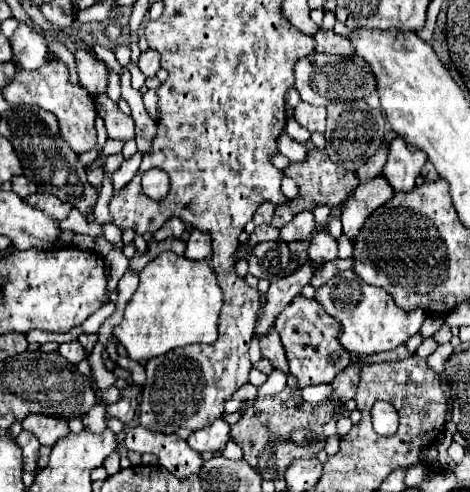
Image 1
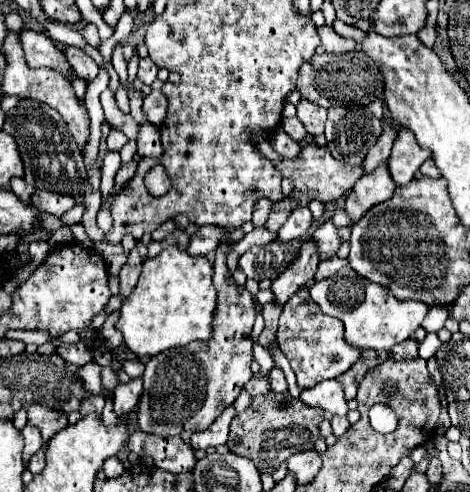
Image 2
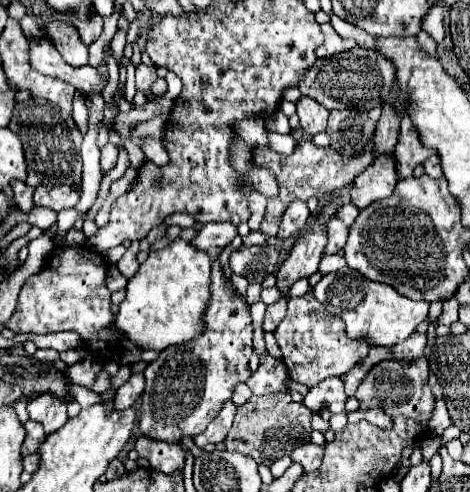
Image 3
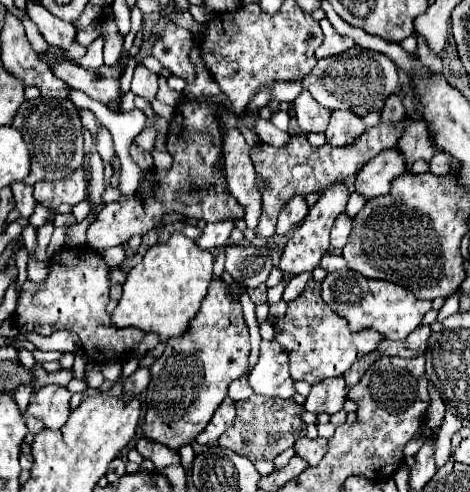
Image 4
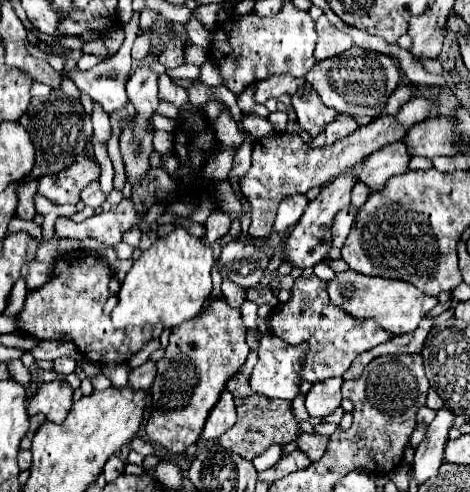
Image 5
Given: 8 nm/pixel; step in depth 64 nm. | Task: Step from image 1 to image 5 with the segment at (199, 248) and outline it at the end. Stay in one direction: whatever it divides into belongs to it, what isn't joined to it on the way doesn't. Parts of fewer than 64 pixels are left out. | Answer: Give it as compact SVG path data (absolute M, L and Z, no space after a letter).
M212 212L208 216L208 222L206 222L206 234L204 234L204 242L206 244L212 244L216 240L220 240L222 236L226 236L230 230L230 216L226 212Z

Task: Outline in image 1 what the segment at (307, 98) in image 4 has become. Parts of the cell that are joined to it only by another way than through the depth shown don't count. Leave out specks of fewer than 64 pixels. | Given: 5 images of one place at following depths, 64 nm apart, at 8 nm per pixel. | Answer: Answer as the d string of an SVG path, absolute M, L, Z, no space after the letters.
M300 102L294 110L292 110L292 118L304 126L310 132L320 132L324 134L326 130L326 108L316 108L312 104Z

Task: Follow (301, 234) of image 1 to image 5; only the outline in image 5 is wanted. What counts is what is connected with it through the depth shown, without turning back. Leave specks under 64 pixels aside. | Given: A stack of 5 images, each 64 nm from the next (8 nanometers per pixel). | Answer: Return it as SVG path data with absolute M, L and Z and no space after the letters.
M296 194L296 196L284 198L280 202L280 208L278 208L274 230L278 234L286 234L288 230L292 230L292 226L296 226L298 220L300 220L300 216L304 214L306 204L308 204L308 198L304 194Z

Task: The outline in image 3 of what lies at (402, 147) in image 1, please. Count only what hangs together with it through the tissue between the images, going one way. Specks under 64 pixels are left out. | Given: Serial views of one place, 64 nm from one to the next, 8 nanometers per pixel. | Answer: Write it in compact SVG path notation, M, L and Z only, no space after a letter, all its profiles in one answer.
M402 116L402 128L400 128L400 138L394 148L394 160L396 160L396 174L398 178L410 178L412 170L422 164L428 158L430 150L420 144L418 134L408 120L408 116Z

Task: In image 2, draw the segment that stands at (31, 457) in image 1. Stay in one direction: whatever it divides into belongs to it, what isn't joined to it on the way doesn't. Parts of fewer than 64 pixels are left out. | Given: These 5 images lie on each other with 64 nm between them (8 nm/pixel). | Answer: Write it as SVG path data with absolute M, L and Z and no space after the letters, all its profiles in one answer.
M26 426L26 428L22 430L22 436L24 436L24 454L22 454L22 458L24 458L26 466L28 466L30 456L36 454L36 452L42 448L44 440L42 440L40 432L38 432L36 428L32 428L32 426Z

